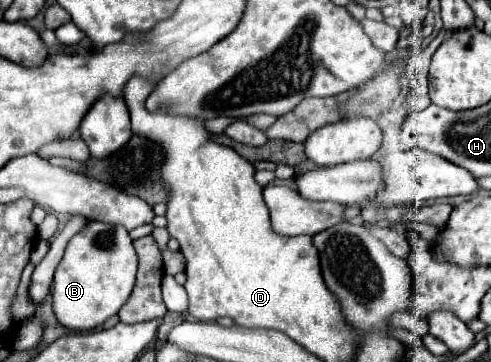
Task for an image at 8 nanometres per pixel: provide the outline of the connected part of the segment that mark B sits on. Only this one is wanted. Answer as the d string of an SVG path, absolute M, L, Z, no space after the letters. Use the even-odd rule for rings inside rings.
M100 221L86 223L86 227L80 229L68 241L64 257L54 273L52 305L54 305L54 313L58 321L70 329L94 329L102 325L108 317L116 315L120 307L128 301L134 287L134 279L136 279L136 267L138 267L138 255L134 251L128 231L122 225L106 225Z

